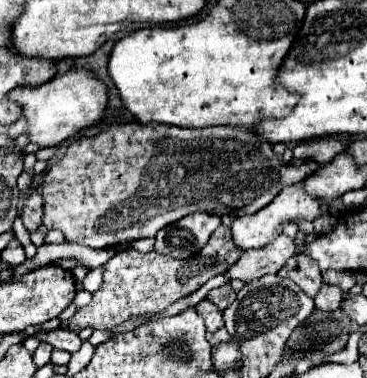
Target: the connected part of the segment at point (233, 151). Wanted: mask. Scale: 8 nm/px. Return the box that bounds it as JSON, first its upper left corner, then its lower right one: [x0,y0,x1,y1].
[40,123,322,249]

